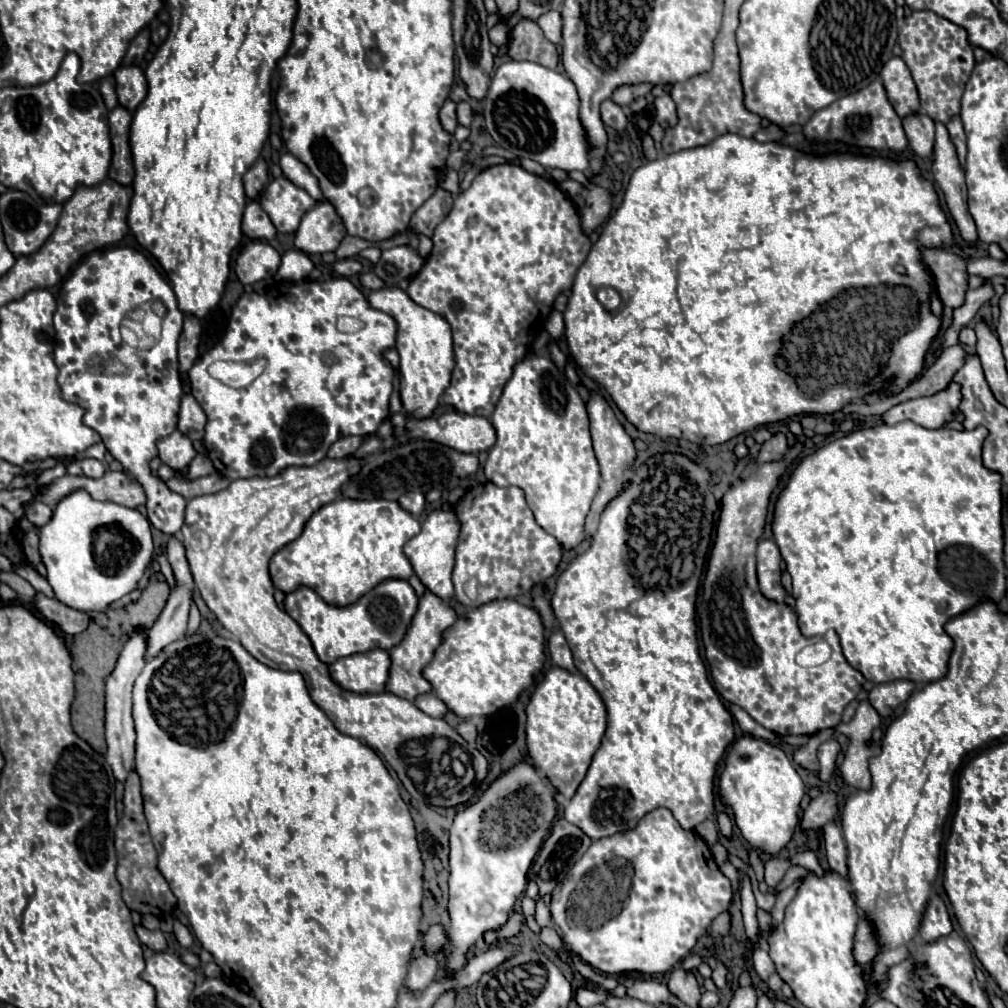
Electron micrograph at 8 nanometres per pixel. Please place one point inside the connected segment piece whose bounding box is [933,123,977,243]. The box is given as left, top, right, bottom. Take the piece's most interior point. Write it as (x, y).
(947, 171)

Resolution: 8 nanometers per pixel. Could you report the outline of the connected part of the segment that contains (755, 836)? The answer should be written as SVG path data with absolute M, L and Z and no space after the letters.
M741 735L729 745L725 753L725 769L721 771L721 777L719 777L719 799L723 805L729 805L733 809L733 819L749 845L759 847L771 855L779 853L797 831L799 803L803 795L805 795L805 785L781 747L765 739L755 739L751 735Z

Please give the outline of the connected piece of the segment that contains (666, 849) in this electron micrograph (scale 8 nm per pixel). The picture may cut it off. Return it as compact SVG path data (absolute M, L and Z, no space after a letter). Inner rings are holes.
M665 807L653 809L633 829L597 839L551 893L551 917L557 935L601 973L667 973L707 933L715 917L731 905L731 883L719 871L707 843L697 831L683 829Z

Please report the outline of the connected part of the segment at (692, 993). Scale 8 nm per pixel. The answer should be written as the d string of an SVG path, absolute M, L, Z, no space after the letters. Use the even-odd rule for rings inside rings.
M675 967L671 971L671 977L669 977L669 983L667 985L669 985L671 993L675 993L687 1005L691 1005L691 1007L697 1007L699 1005L701 991L699 991L697 977L691 971L685 971L683 967Z

